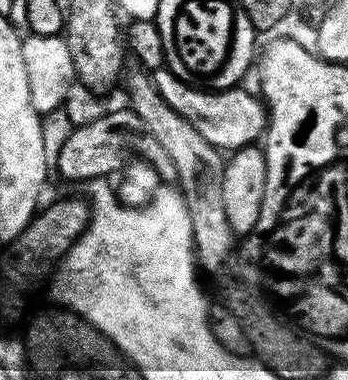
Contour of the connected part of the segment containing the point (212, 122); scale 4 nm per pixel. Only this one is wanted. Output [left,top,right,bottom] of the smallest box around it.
[152,67,268,151]

